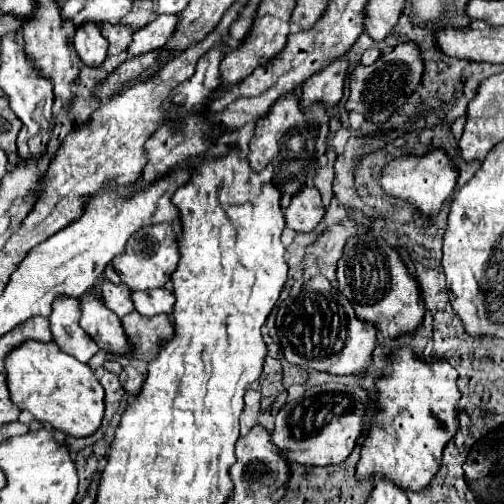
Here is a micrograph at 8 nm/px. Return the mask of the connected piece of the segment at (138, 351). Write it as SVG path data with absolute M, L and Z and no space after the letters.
M131 312L131 316L125 316L123 328L135 346L133 358L151 362L159 356L163 342L171 340L175 334L173 328L173 316L171 314L157 314L157 316L141 316L139 312Z

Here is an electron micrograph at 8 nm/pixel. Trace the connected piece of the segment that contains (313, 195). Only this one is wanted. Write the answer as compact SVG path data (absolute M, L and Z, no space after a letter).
M313 186L313 188L299 190L291 198L285 210L285 220L287 220L287 226L297 232L311 232L321 222L323 214L325 214L325 208L321 202L321 194Z

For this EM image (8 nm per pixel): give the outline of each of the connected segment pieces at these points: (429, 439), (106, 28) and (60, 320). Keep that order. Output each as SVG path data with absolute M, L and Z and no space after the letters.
M409 346L393 350L391 366L393 372L385 374L377 384L381 412L363 442L357 480L383 476L401 490L421 492L435 478L443 448L459 428L457 404L461 392L455 384L457 372L447 362L433 362L429 366L427 362L415 360L413 348Z
M103 24L101 34L109 42L109 54L121 54L129 48L133 38L133 28L127 24Z
M57 296L53 302L53 312L49 316L51 332L55 344L79 362L89 362L97 354L97 344L79 326L81 320L81 298Z

